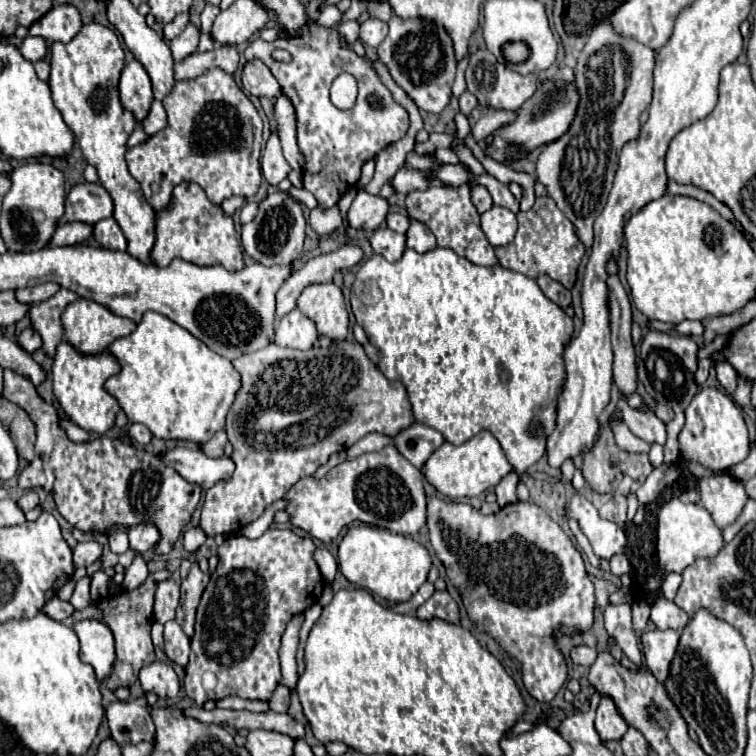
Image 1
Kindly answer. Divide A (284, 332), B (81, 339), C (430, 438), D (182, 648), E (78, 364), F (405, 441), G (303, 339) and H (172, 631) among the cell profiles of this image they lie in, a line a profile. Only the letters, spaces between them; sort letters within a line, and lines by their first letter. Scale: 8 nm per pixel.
A G
B
C F
D H
E

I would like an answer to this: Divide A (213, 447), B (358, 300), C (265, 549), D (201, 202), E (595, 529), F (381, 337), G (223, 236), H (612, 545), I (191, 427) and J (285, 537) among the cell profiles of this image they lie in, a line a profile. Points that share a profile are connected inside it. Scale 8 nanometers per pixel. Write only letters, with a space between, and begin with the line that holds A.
A
B F
C J
D G
E H
I

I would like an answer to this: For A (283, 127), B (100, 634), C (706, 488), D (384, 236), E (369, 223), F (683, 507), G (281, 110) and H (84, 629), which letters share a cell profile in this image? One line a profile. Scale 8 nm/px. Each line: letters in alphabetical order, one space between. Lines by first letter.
A G
B H
C
D
E
F

